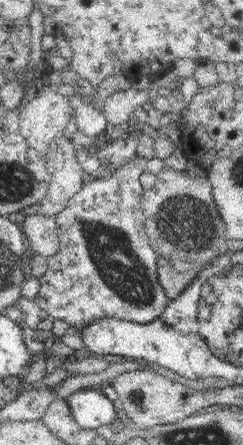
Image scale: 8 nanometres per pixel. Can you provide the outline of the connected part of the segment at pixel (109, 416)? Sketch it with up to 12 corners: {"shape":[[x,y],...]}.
{"shape":[[95,390],[66,399],[76,423],[96,429],[118,417]]}

